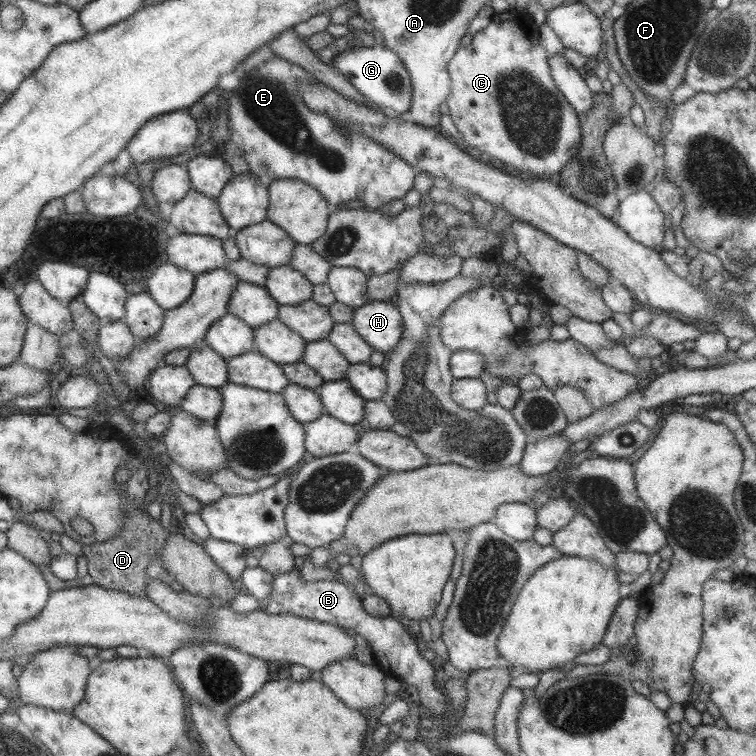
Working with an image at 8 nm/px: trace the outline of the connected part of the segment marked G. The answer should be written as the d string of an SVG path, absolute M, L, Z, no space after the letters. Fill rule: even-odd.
M363 44L350 45L335 55L332 65L364 98L364 102L360 102L362 105L379 106L394 111L398 116L407 116L412 97L410 76L401 59L387 47L382 44L365 47Z

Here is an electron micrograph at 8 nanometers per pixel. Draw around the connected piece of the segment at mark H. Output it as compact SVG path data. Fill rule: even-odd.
M369 300L354 309L349 322L372 350L383 354L397 346L402 333L400 312L389 301Z

